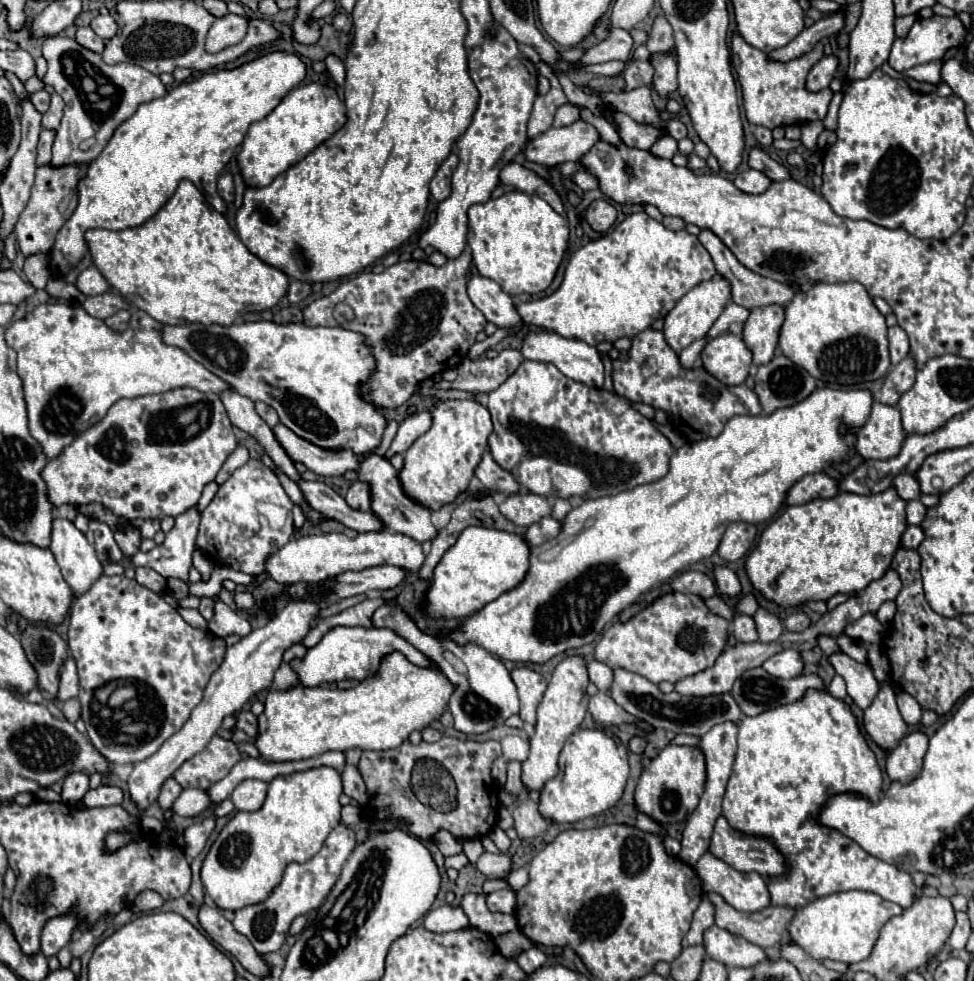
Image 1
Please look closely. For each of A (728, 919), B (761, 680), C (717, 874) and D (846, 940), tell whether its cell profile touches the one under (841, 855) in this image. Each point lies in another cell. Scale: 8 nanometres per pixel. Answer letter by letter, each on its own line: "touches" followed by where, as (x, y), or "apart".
A: touches (783, 906)
B: touches (786, 703)
C: touches (768, 891)
D: touches (854, 889)

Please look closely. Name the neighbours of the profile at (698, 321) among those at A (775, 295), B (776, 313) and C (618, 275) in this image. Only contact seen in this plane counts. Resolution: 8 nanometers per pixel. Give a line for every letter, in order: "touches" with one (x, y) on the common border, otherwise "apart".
A: touches (728, 283)
B: apart
C: touches (686, 293)

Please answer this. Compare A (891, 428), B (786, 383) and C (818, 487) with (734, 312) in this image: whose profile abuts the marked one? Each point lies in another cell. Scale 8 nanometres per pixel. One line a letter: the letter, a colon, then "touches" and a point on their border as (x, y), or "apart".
A: apart
B: apart
C: apart

